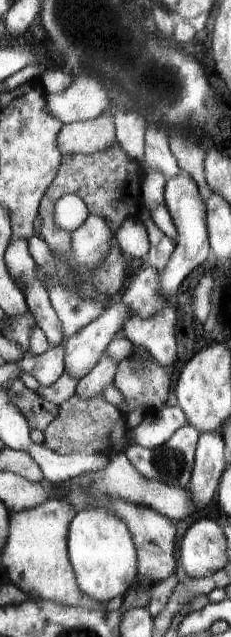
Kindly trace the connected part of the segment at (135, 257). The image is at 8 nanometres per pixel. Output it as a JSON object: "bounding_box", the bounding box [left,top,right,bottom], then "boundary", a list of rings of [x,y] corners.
{"bounding_box":[115,217,150,264],"boundary":[[[135,217],[126,218],[115,236],[121,250],[131,255],[133,263],[140,264],[145,261],[150,247],[146,228],[140,220]]]}

